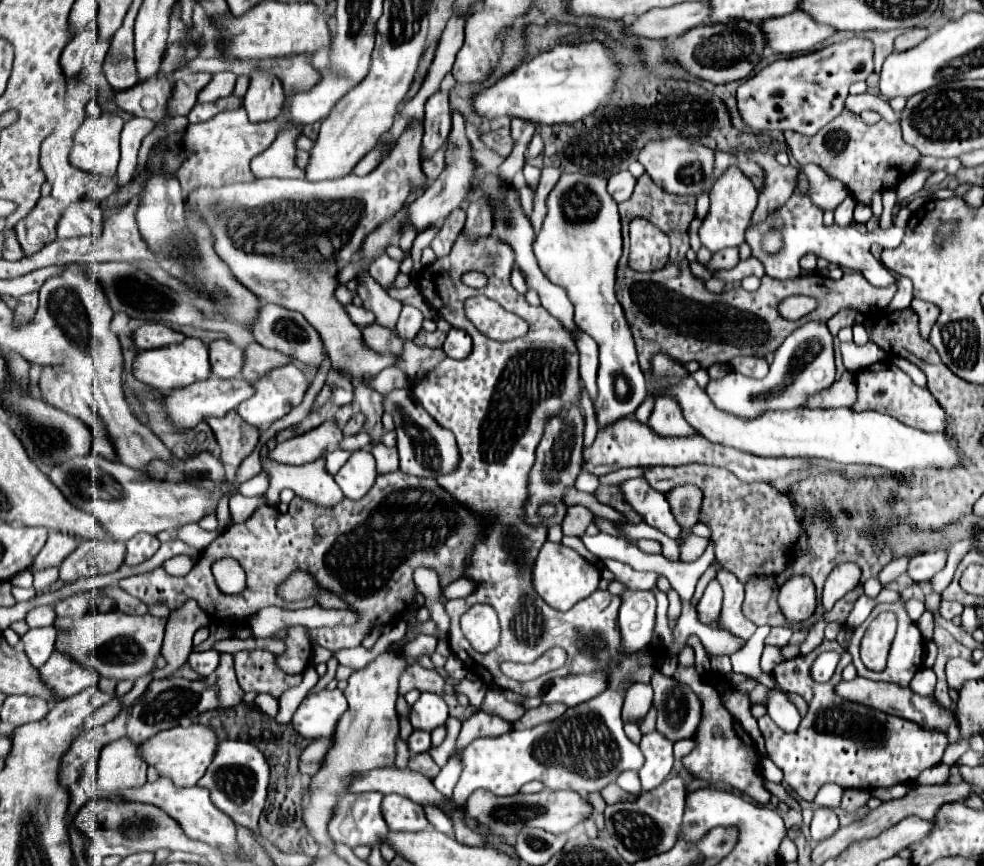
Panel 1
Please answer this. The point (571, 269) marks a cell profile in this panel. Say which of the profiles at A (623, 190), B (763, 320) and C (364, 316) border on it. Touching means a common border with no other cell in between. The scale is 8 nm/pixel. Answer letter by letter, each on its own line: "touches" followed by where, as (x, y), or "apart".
A: touches (610, 193)
B: touches (620, 303)
C: apart

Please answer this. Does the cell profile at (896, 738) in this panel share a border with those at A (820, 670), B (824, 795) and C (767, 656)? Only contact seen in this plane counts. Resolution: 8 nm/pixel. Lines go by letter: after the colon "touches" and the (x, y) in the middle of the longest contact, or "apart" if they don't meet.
A: touches (834, 669)
B: touches (825, 784)
C: touches (776, 665)

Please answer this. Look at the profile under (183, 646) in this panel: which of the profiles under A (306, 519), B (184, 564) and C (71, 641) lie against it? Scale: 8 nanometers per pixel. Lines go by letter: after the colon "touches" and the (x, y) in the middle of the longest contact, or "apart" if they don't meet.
A: touches (187, 600)
B: apart
C: touches (163, 636)

